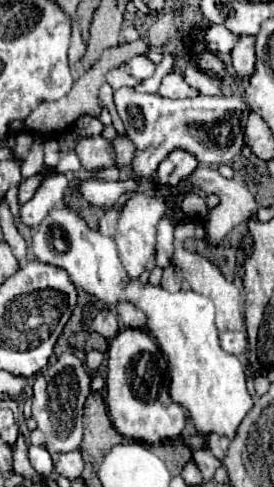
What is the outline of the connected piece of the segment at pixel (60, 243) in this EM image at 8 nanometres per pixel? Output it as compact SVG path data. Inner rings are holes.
M68 205L52 207L32 239L32 251L38 261L66 269L72 283L88 295L96 297L104 305L128 301L140 309L148 319L146 329L156 337L168 359L172 399L188 409L190 419L200 433L218 433L234 439L236 427L252 409L252 397L246 389L240 359L220 347L218 329L214 325L214 305L208 297L194 293L192 289L170 293L152 283L128 279L114 239L102 235L98 229L90 229L80 213Z

